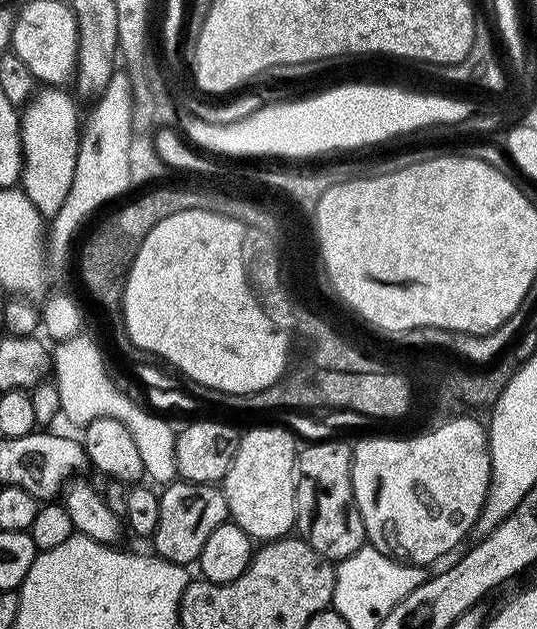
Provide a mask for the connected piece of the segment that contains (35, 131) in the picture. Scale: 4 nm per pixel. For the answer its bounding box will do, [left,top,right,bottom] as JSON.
[19,87,81,219]

